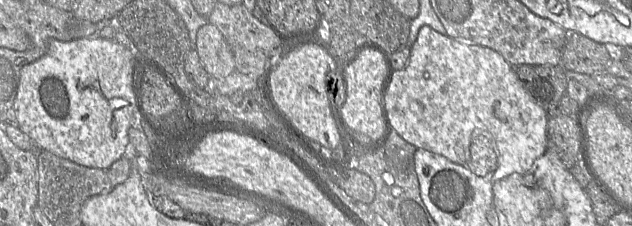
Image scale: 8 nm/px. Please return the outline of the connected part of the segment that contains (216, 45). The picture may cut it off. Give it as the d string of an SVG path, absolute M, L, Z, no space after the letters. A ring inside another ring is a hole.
M207 23L199 28L196 51L211 78L225 78L236 71L233 54L216 26Z

